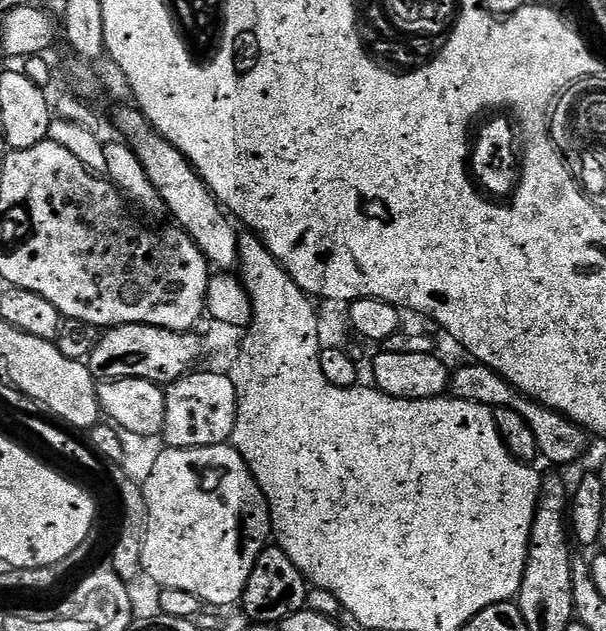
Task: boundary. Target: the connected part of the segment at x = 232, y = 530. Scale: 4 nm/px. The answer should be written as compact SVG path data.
M233 445L163 450L151 463L146 482L140 485L145 501L141 572L147 573L162 589L188 591L188 595L196 595L207 606L237 606L260 551L272 537L268 503Z

